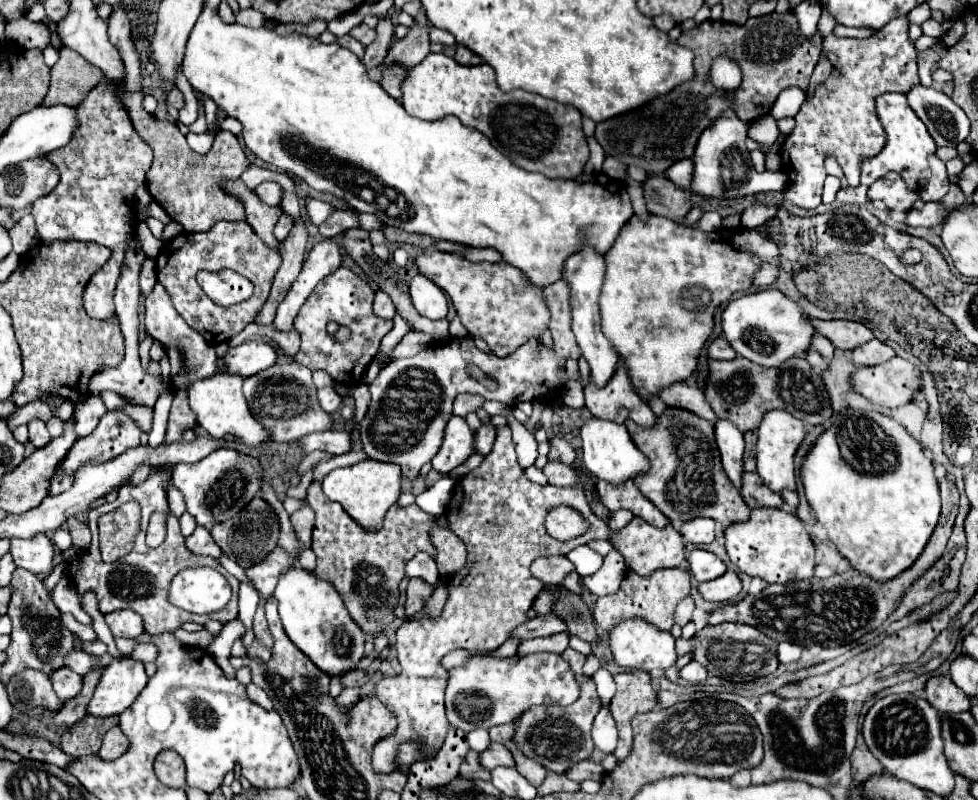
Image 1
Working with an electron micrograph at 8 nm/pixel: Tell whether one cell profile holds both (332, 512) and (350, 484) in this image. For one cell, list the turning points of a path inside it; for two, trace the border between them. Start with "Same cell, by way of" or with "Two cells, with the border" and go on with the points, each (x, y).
Two cells, with the border (321, 482), (323, 493), (330, 500), (339, 502), (342, 508), (364, 528), (381, 528), (387, 511), (397, 503)

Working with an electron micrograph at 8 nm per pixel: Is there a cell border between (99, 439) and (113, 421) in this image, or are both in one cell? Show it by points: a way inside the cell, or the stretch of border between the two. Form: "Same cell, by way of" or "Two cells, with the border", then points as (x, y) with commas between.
Same cell, by way of (102, 428)

